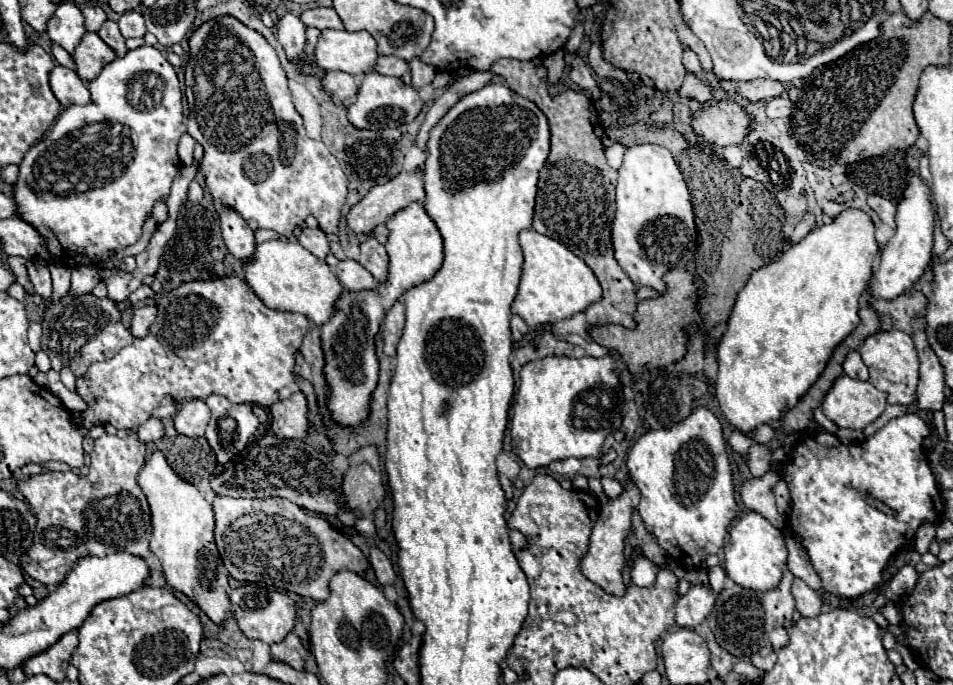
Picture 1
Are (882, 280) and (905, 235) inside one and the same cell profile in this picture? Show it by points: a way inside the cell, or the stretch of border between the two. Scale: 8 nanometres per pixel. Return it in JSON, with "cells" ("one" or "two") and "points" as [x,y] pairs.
{"cells":"one","points":[[895,246]]}

